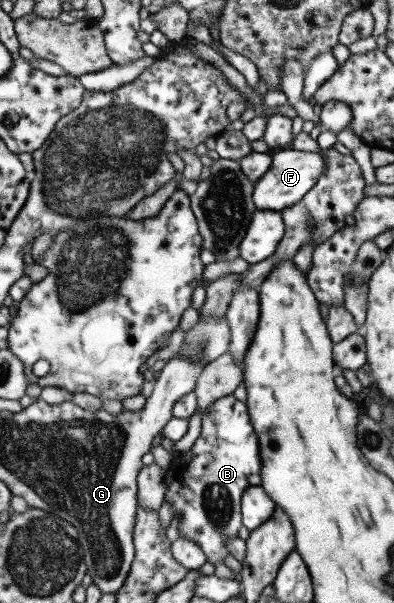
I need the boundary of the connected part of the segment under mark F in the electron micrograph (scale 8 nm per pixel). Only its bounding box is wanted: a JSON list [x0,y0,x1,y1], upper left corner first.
[251,149,325,212]

